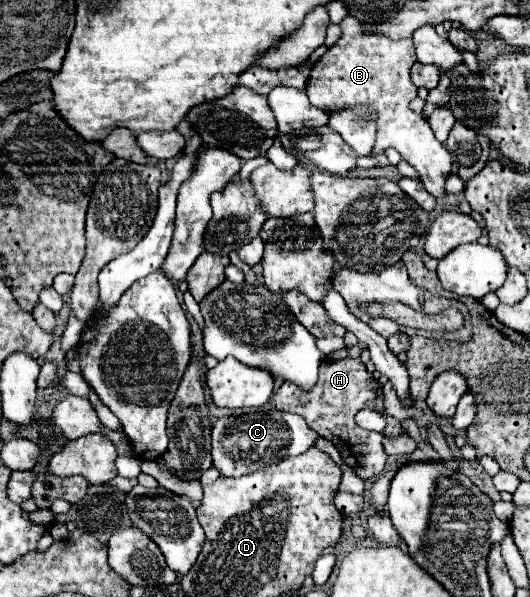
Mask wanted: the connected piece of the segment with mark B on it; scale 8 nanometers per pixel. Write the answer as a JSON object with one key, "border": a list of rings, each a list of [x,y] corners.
{"border":[[[351,16],[341,22],[341,30],[343,36],[337,40],[337,44],[329,48],[311,68],[311,76],[307,80],[307,96],[311,104],[331,112],[359,104],[373,106],[379,114],[379,130],[373,154],[395,148],[405,162],[415,166],[431,196],[445,196],[445,180],[453,168],[451,152],[435,140],[427,120],[409,108],[409,102],[417,96],[417,86],[409,78],[409,70],[415,64],[413,40],[391,40],[387,36],[367,34],[363,32],[361,22],[353,20]]]}

